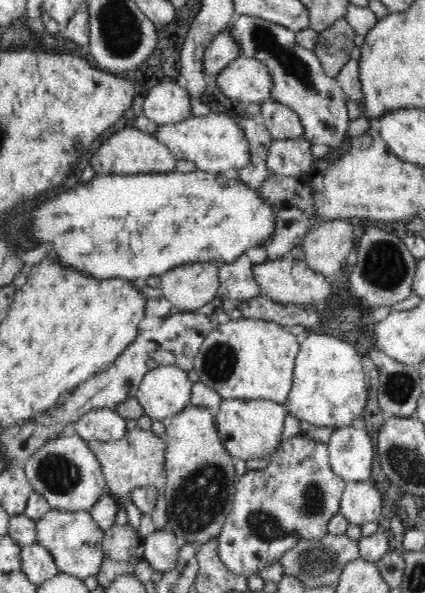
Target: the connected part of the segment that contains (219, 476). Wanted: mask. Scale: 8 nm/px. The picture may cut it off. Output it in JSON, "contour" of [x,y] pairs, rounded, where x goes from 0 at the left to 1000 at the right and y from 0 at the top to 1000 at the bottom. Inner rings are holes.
{"contour":[[[445,683],[424,696],[414,696],[395,707],[388,720],[388,798],[393,815],[381,826],[381,836],[393,847],[393,874],[391,890],[367,894],[353,904],[339,907],[336,931],[341,944],[353,956],[384,968],[402,960],[416,949],[426,916],[447,914],[452,919],[461,916],[494,914],[511,909],[520,899],[532,872],[546,860],[548,847],[555,833],[551,804],[555,804],[551,781],[553,774],[536,766],[525,744],[515,739],[501,700],[482,686],[464,683]]]}

